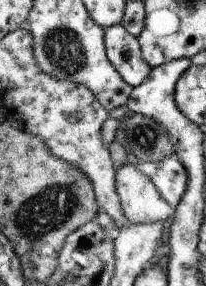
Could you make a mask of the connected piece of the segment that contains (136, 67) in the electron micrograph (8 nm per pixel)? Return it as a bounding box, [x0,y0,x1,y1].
[104,24,152,86]

